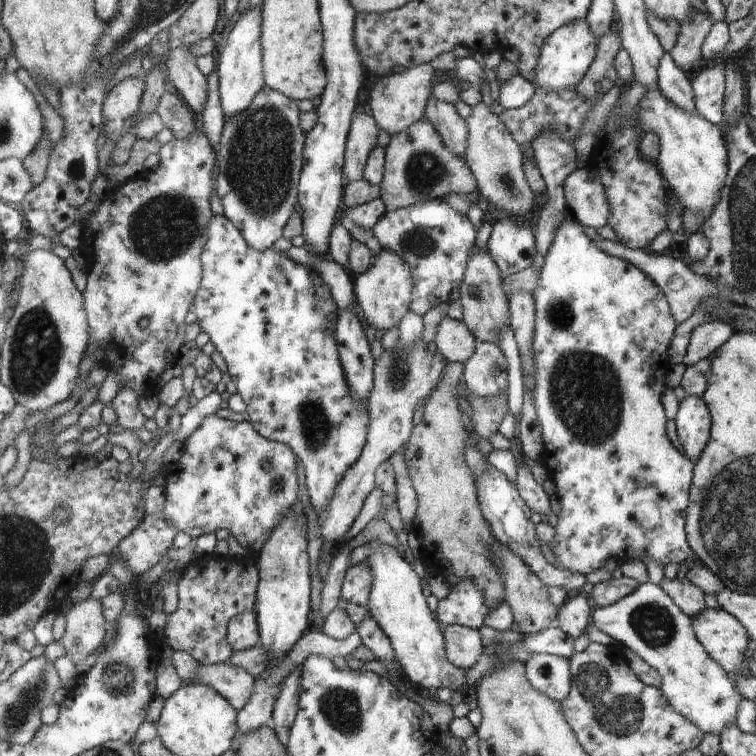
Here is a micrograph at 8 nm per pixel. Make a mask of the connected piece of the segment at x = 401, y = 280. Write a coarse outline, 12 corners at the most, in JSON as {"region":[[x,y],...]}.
{"region":[[382,248],[352,279],[364,325],[381,336],[410,310],[413,270]]}

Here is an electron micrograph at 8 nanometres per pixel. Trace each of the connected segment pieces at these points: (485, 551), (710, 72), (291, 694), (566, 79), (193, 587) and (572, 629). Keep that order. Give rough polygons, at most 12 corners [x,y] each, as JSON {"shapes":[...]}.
{"shapes":[[[466,363],[446,364],[403,455],[441,579],[506,598],[465,462]],[[723,64],[704,65],[692,80],[700,117],[722,125]],[[302,664],[282,683],[270,725],[284,746],[299,709]],[[585,20],[554,31],[541,47],[535,88],[575,88],[599,39]],[[201,556],[182,570],[163,634],[182,684],[228,663],[255,608],[257,565]],[[584,596],[557,610],[564,634],[577,639],[586,632],[592,609]]]}

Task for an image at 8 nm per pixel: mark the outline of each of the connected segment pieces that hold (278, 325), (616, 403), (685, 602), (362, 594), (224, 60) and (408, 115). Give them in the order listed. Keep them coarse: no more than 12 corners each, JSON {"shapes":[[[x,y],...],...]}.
{"shapes":[[[210,220],[197,322],[322,516],[365,448],[326,283]],[[568,216],[534,288],[554,568],[692,560],[678,324]],[[664,577],[659,584],[691,619],[706,608],[705,590]],[[365,561],[350,565],[341,586],[348,603],[367,607],[373,578]],[[262,9],[246,10],[221,46],[226,122],[265,83]],[[419,64],[374,84],[378,128],[394,136],[424,117],[434,70]]]}

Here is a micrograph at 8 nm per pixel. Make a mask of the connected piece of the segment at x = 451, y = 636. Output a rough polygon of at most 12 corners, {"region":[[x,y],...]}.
{"region":[[446,627],[448,658],[472,668],[484,652],[478,629]]}

